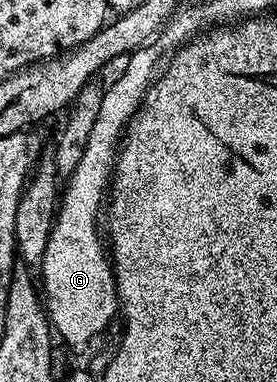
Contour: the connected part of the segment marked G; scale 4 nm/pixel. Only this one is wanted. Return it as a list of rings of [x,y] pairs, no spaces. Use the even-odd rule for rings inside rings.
[[[150,42],[130,52],[124,61],[125,69],[104,89],[99,114],[84,147],[83,158],[64,181],[53,228],[47,238],[39,267],[43,280],[43,302],[52,329],[71,346],[83,346],[91,341],[113,318],[116,319],[119,312],[111,256],[102,229],[101,232],[97,229],[97,215],[100,212],[102,215],[107,200],[113,179],[113,164],[117,160],[121,137],[125,135],[125,125],[133,121],[166,59],[164,46],[157,43]]]

